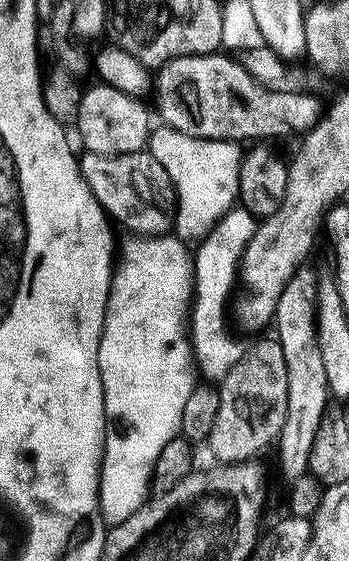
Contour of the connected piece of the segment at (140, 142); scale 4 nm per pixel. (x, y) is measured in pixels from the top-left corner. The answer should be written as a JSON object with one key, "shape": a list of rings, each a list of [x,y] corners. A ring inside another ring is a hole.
{"shape":[[[102,83],[88,88],[81,99],[81,111],[77,130],[83,139],[83,149],[89,153],[99,153],[103,157],[116,157],[122,153],[140,152],[148,144],[153,122],[147,118],[144,102],[137,97],[117,91]]]}

